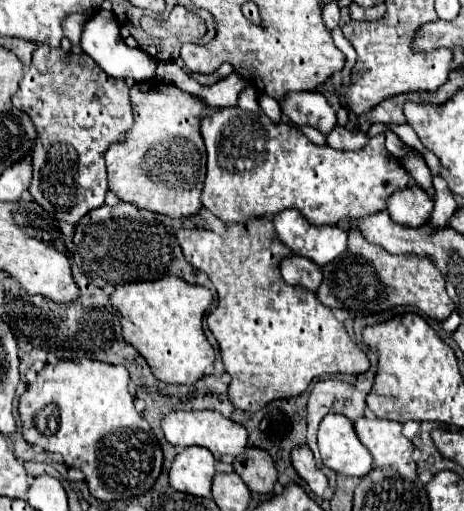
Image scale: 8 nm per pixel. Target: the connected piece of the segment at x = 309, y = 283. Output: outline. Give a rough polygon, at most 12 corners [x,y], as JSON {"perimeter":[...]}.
{"perimeter":[[295,253],[279,271],[287,283],[315,291],[321,269]]}

